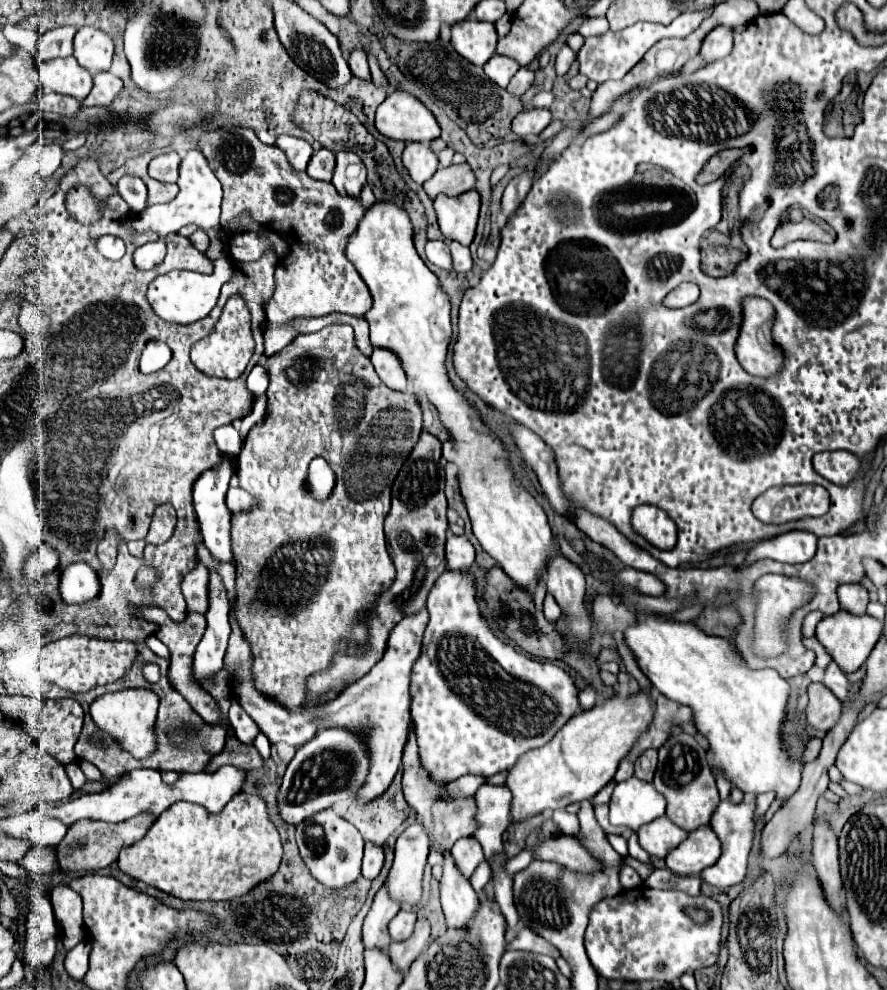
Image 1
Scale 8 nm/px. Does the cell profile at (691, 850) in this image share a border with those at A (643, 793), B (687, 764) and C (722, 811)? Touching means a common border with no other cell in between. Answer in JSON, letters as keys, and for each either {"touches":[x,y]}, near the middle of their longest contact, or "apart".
{"A":"apart","B":{"touches":[699,827]},"C":{"touches":[721,849]}}

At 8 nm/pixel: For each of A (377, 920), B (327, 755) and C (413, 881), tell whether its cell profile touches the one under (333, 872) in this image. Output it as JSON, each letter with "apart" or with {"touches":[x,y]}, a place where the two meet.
{"A":"apart","B":{"touches":[309,816]},"C":"apart"}

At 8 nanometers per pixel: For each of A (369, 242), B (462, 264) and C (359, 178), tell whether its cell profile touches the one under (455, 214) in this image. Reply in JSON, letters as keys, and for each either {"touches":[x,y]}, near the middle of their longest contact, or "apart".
{"A":"apart","B":{"touches":[458,242]},"C":"apart"}

